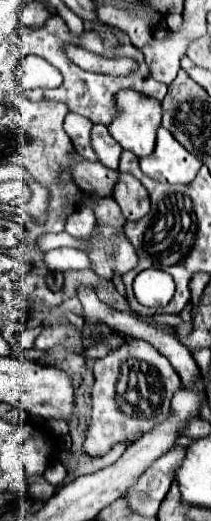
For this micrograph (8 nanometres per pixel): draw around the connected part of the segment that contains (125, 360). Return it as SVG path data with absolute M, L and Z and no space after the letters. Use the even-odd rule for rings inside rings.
M130 339L130 341L126 341L126 345L112 349L106 357L96 359L94 361L94 387L92 387L92 419L90 419L90 425L86 431L84 451L90 457L102 457L118 443L132 445L134 441L138 441L138 437L150 433L150 429L154 429L154 425L160 425L162 421L166 421L166 417L170 417L170 401L178 389L182 389L180 375L176 373L172 363L146 341ZM130 391L136 391L134 401L130 397L126 397L126 393L130 393ZM138 391L148 391L146 399L142 399L142 395L138 397Z

